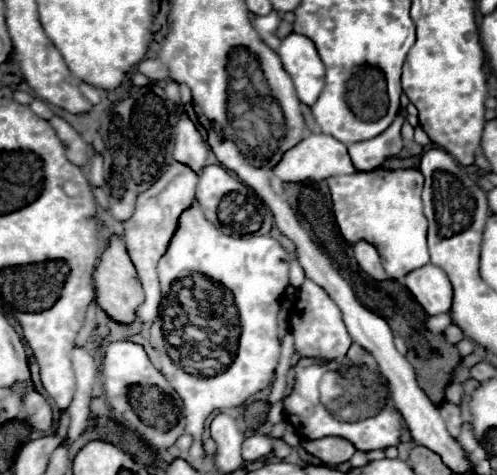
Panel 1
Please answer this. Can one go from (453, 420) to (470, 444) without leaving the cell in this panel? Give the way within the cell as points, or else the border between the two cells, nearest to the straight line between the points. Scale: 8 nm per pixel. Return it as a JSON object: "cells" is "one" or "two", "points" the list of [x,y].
{"cells":"two","points":[[457,439],[460,436],[462,425],[466,421]]}

